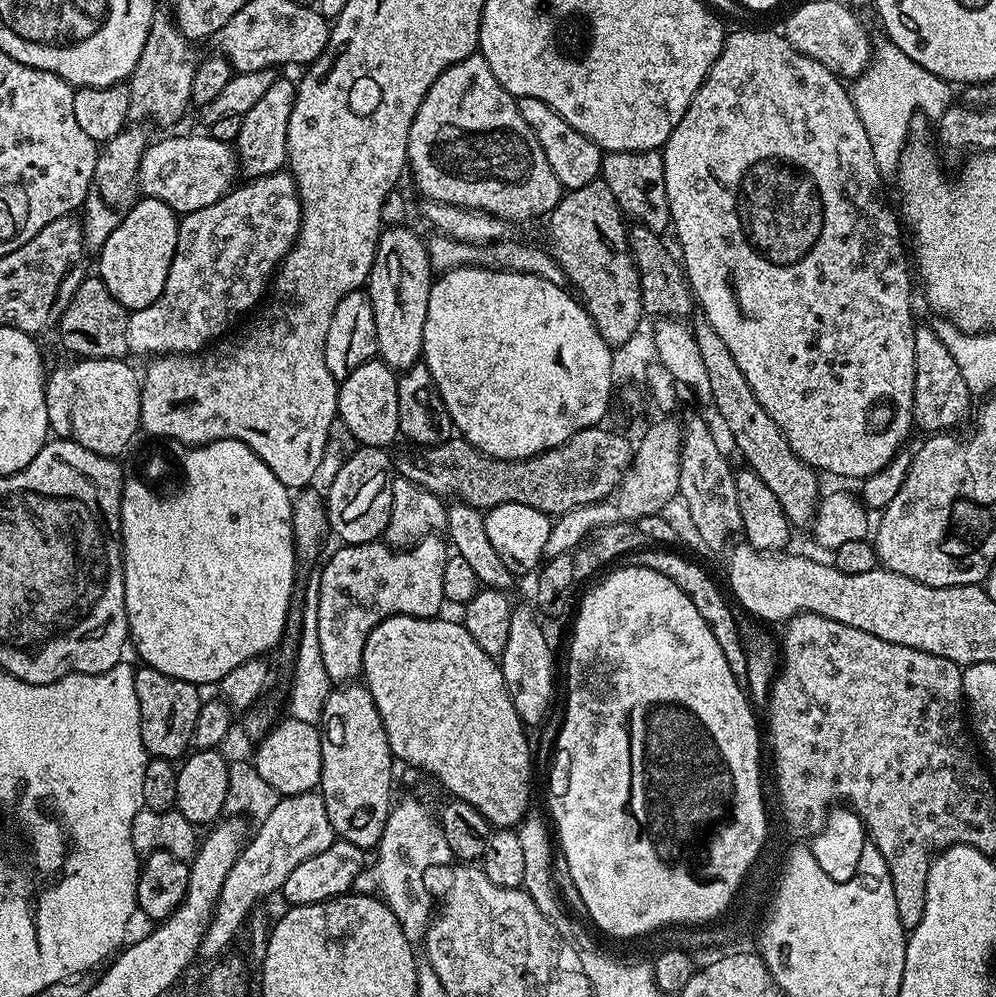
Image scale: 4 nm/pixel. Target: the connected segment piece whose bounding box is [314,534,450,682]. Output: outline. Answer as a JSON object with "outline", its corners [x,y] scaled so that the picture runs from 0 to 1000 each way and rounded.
{"outline":[[[435,536],[427,538],[425,542],[413,547],[409,552],[399,552],[397,549],[391,548],[386,544],[374,544],[371,546],[345,546],[341,551],[330,560],[329,563],[324,563],[321,574],[321,595],[317,598],[317,636],[315,642],[322,648],[322,658],[324,667],[327,668],[327,676],[333,684],[353,684],[362,677],[365,665],[363,664],[363,656],[367,648],[367,640],[371,636],[371,632],[376,632],[378,626],[383,626],[388,620],[393,618],[424,618],[427,620],[434,620],[439,617],[438,614],[442,609],[447,609],[448,603],[446,600],[446,593],[444,592],[444,572],[448,572],[448,564],[452,557],[452,550],[445,542],[441,542],[441,537]]]}

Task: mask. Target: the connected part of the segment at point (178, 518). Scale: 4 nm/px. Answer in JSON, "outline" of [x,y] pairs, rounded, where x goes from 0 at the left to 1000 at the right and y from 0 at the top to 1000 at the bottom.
{"outline":[[[216,441],[210,445],[199,445],[193,447],[193,457],[189,457],[189,489],[185,489],[185,497],[180,497],[178,502],[157,502],[153,497],[149,497],[149,493],[139,491],[139,487],[124,487],[122,491],[122,508],[120,509],[120,545],[122,547],[122,557],[124,559],[124,587],[127,588],[127,620],[129,621],[129,637],[131,639],[132,649],[137,649],[137,654],[142,658],[144,665],[148,669],[159,672],[163,676],[167,676],[171,680],[179,680],[186,682],[198,688],[206,688],[205,686],[216,687],[227,676],[231,676],[231,672],[235,672],[235,668],[243,668],[243,664],[255,662],[264,659],[265,654],[269,654],[278,649],[285,640],[285,628],[289,619],[290,610],[294,609],[293,593],[297,590],[297,578],[299,579],[299,571],[297,568],[297,549],[295,548],[295,536],[293,535],[293,497],[291,490],[283,483],[279,483],[279,479],[275,479],[275,475],[271,471],[271,467],[267,467],[267,463],[263,463],[263,459],[259,459],[259,455],[255,455],[238,441]]]}

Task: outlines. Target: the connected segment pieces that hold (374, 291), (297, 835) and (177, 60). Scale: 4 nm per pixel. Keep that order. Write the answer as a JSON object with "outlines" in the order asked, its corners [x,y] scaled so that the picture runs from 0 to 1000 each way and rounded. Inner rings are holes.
{"outlines":[[[[390,227],[383,232],[367,286],[376,311],[378,352],[381,360],[391,365],[395,371],[411,369],[423,360],[428,331],[428,307],[432,303],[436,280],[429,244],[425,240],[422,242],[420,234],[406,228]]],[[[317,792],[281,800],[278,807],[265,816],[260,824],[261,831],[252,836],[235,869],[231,869],[227,885],[223,885],[223,895],[219,897],[205,944],[201,946],[204,958],[219,958],[236,941],[245,922],[246,925],[250,922],[249,914],[272,895],[280,896],[287,881],[291,881],[291,873],[296,873],[307,861],[323,857],[323,853],[327,853],[327,849],[331,849],[335,842],[325,800]]],[[[158,10],[151,22],[151,34],[147,34],[147,46],[143,46],[143,54],[139,57],[139,66],[135,66],[127,83],[131,90],[131,117],[154,116],[161,124],[177,124],[185,116],[185,111],[193,104],[191,86],[195,86],[195,74],[199,63],[199,55],[194,41],[189,40],[181,32],[172,11]]]]}

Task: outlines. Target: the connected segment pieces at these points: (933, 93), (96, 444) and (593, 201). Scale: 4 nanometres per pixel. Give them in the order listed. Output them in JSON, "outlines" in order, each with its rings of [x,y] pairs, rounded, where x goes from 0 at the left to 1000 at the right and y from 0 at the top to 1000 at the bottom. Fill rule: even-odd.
{"outlines":[[[[885,38],[879,41],[878,55],[871,67],[854,81],[853,95],[861,110],[861,118],[865,118],[865,126],[869,126],[869,138],[873,138],[873,150],[885,178],[899,178],[904,170],[904,156],[908,153],[908,145],[913,143],[912,131],[920,111],[933,116],[936,122],[943,121],[948,111],[957,107],[956,91],[958,88],[953,81],[922,66],[918,58],[902,50],[897,40]]],[[[77,360],[76,365],[64,365],[47,374],[44,386],[49,430],[59,440],[73,441],[94,455],[109,459],[119,458],[119,453],[133,441],[141,427],[141,387],[139,373],[129,366],[128,360],[90,361]]],[[[599,179],[588,187],[580,187],[567,192],[557,211],[550,214],[548,224],[550,224],[550,243],[548,245],[552,250],[553,257],[570,276],[571,286],[580,294],[587,311],[594,318],[602,338],[612,347],[629,343],[641,331],[641,325],[644,318],[648,316],[648,312],[643,294],[641,271],[637,267],[634,255],[631,254],[632,230],[627,229],[629,221],[616,195],[612,195],[612,187],[608,187],[606,180]]]]}

